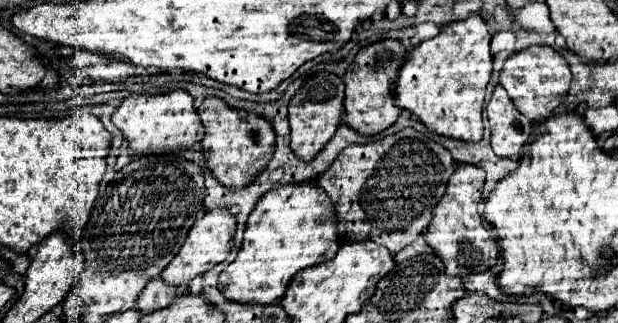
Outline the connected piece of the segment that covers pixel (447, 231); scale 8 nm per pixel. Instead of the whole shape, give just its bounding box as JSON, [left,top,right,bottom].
[425,164,499,278]

